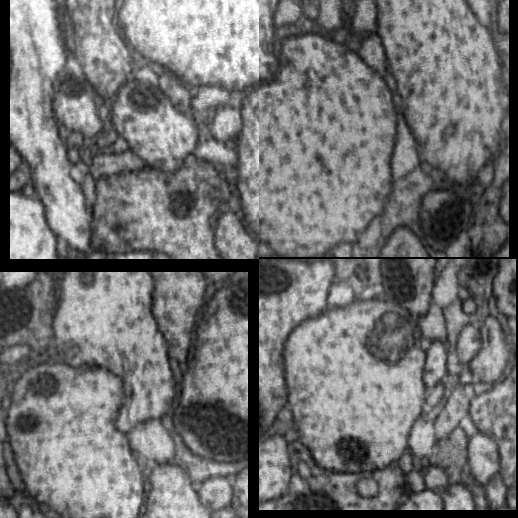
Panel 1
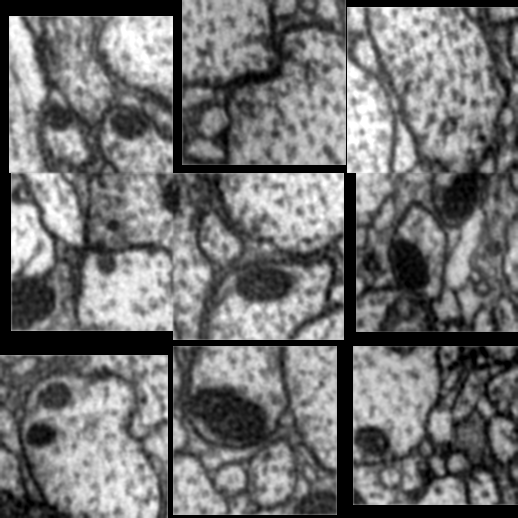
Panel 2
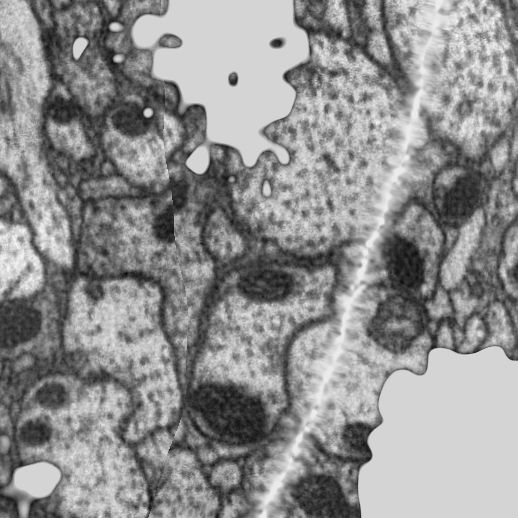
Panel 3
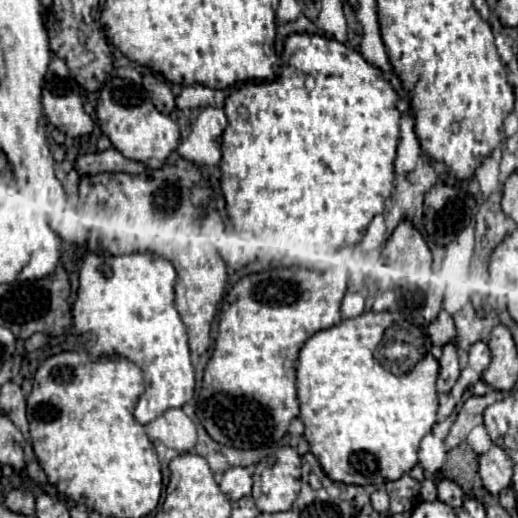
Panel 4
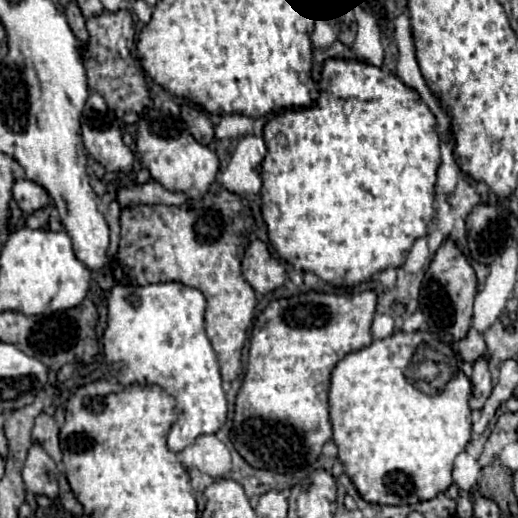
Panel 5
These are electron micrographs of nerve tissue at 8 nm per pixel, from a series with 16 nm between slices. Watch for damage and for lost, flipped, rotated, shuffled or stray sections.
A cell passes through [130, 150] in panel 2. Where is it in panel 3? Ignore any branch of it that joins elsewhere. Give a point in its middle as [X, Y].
[129, 137]

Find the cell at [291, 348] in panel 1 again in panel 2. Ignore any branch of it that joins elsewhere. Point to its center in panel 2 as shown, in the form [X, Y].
[371, 404]

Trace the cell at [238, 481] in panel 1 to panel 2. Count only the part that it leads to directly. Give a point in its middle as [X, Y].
[272, 475]

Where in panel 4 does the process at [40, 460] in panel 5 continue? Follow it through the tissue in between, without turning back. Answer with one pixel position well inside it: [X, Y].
[7, 446]

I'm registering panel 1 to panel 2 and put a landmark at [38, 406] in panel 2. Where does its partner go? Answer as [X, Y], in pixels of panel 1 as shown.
[26, 394]

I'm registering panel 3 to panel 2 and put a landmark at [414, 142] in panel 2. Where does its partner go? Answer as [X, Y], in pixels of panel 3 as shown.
[426, 122]

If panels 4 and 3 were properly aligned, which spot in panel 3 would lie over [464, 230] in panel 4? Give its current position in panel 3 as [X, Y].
[476, 209]

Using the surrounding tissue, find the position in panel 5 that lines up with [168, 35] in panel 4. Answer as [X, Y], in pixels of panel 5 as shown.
[205, 65]

